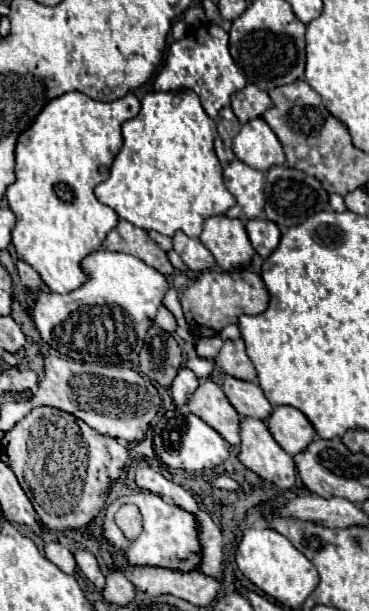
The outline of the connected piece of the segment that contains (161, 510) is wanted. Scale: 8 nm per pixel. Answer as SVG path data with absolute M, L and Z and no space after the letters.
M141 490L137 494L121 496L113 504L107 506L105 514L105 524L103 524L103 536L113 542L113 510L123 506L125 502L137 502L137 508L143 516L143 532L135 542L125 542L125 554L129 564L133 566L163 566L171 570L193 570L201 562L201 546L197 540L197 522L195 516L185 512L183 508L175 506L173 502L163 500L159 494Z

